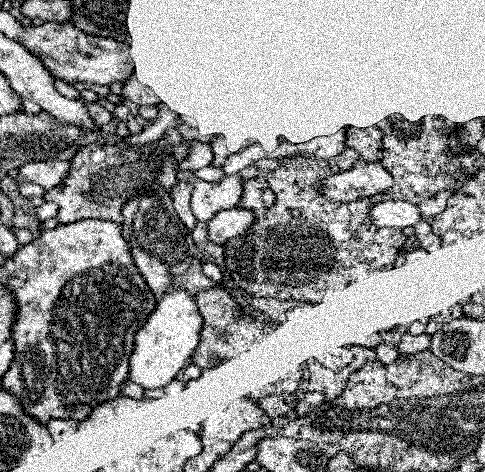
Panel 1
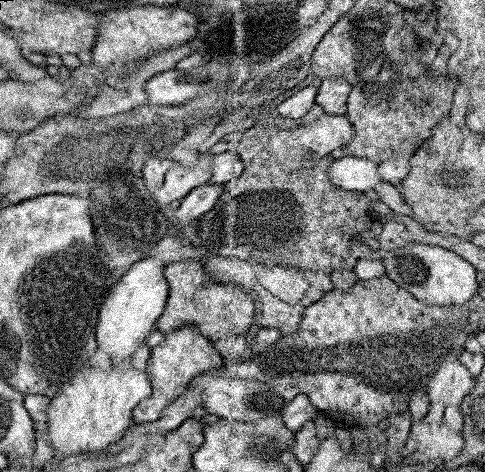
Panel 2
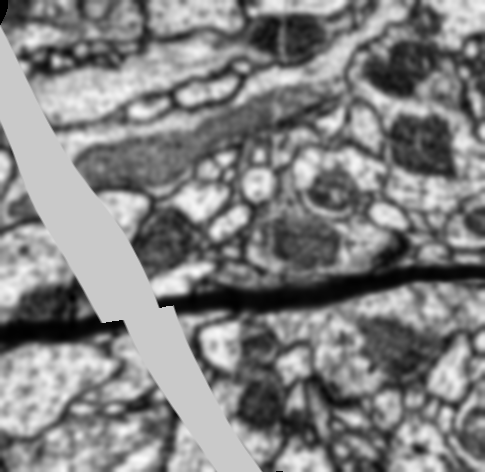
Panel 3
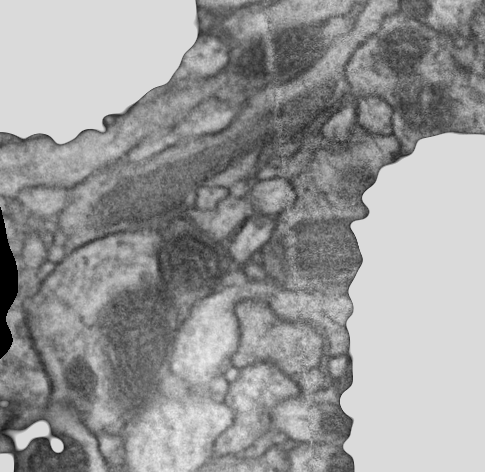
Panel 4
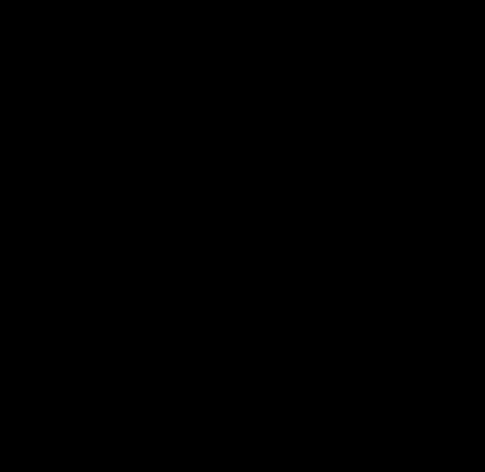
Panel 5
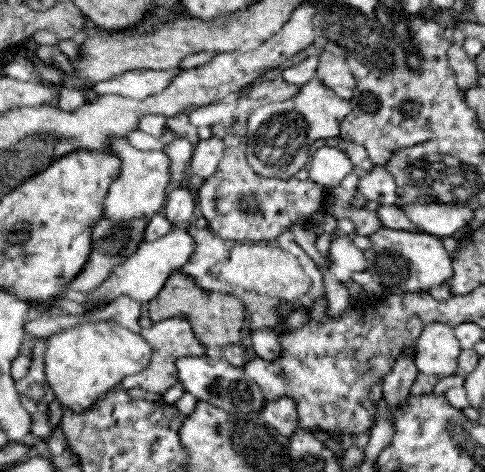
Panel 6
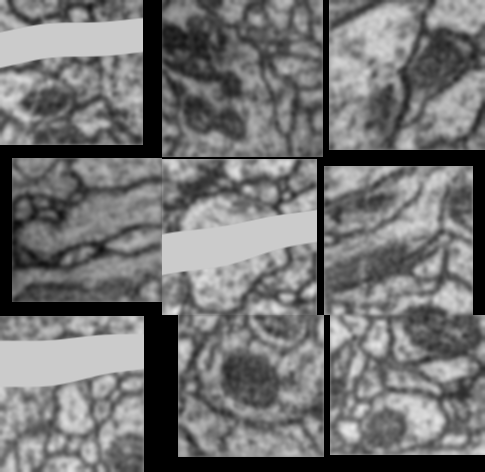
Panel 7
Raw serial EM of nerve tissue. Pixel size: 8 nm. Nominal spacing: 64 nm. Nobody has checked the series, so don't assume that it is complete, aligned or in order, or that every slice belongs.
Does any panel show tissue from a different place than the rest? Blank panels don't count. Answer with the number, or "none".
none

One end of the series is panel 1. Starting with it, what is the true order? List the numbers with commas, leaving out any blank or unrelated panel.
1, 2, 4, 3, 7, 6

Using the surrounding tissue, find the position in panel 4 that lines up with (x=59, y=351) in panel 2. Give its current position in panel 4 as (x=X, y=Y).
(x=134, y=386)

